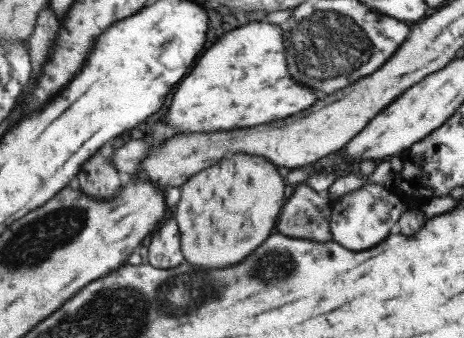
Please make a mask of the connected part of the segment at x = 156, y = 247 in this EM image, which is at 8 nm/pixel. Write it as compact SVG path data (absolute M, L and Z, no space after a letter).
M174 218L158 226L149 237L148 264L155 268L173 268L184 260L180 251L179 231Z

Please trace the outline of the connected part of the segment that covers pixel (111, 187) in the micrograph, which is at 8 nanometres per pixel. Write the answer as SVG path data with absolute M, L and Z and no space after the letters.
M100 149L80 164L76 177L81 192L97 200L112 199L123 185L110 157L105 158Z

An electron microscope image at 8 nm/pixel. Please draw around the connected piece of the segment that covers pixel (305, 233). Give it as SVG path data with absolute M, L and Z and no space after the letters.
M305 184L296 186L287 201L282 204L282 209L276 218L276 229L279 234L294 239L315 240L315 242L331 241L331 233L328 225L330 205L327 196L320 194Z

